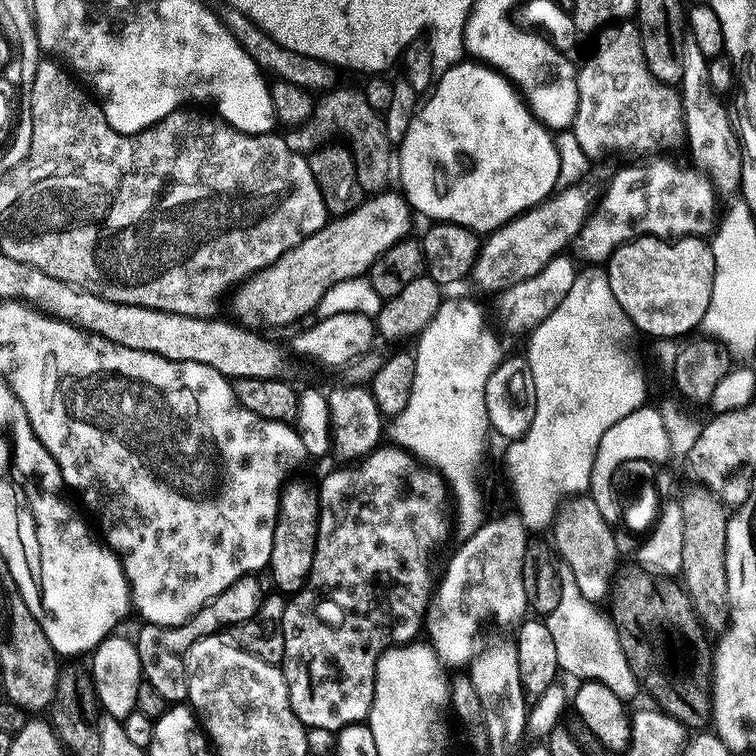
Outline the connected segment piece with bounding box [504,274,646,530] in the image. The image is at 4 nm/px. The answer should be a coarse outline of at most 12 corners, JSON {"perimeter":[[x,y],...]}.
{"perimeter":[[577,275],[531,333],[536,413],[504,464],[525,528],[588,492],[645,407],[634,329]]}

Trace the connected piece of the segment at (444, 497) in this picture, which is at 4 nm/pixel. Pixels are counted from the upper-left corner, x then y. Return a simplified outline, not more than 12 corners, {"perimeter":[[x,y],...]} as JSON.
{"perimeter":[[377,447],[321,484],[282,671],[308,730],[367,721],[421,635],[450,489]]}

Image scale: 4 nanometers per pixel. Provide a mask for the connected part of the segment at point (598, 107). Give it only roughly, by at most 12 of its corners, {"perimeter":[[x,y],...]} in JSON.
{"perimeter":[[620,22],[579,69],[575,143],[651,157],[686,140],[681,93]]}

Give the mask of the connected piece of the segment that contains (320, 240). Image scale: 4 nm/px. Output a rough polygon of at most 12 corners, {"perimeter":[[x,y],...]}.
{"perimeter":[[372,194],[231,293],[243,327],[284,328],[405,239],[413,209]]}

